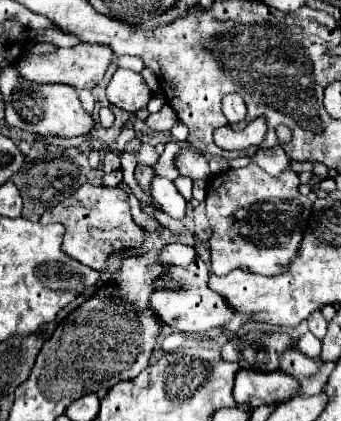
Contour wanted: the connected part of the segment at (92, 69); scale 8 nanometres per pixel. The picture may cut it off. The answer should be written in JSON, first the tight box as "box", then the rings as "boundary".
{"box":[22,43,114,91],"boundary":[[[96,43],[96,45],[76,45],[68,49],[56,49],[48,55],[26,55],[22,57],[22,73],[30,73],[32,83],[64,83],[74,87],[76,91],[94,89],[96,83],[102,81],[108,65],[114,61],[114,51],[110,45]]]}

